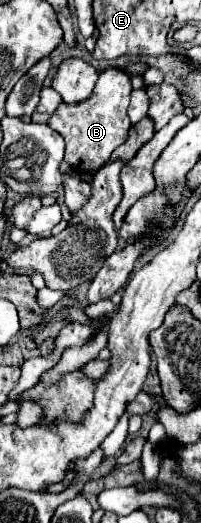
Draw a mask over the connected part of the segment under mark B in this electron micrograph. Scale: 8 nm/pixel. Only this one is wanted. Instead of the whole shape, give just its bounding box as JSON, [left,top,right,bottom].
[48,68,132,174]

